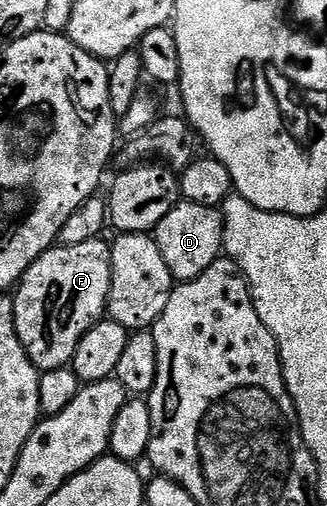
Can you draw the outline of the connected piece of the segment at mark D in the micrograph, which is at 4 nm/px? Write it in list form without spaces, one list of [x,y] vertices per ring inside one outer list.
[[[187,201],[177,202],[170,213],[158,221],[154,238],[173,280],[180,283],[190,281],[206,273],[206,269],[210,269],[210,265],[221,258],[224,249],[224,217],[221,208],[194,205]]]

